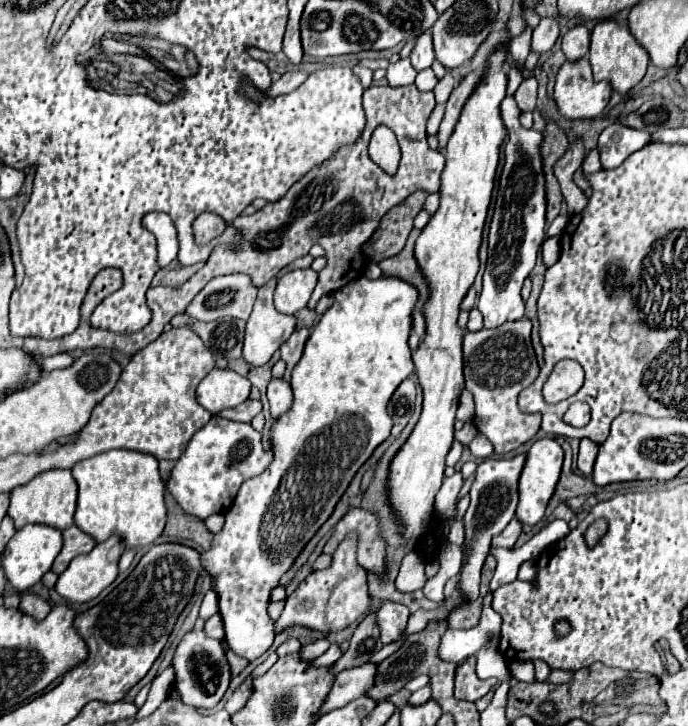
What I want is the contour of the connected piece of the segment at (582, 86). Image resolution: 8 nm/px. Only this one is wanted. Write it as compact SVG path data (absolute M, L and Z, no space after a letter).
M587 57L565 61L557 73L553 99L565 119L595 119L603 113L611 97L607 81L595 83Z

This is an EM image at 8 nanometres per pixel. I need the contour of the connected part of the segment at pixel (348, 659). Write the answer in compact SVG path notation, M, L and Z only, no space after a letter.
M367 615L357 625L357 629L349 641L349 649L331 665L331 673L339 675L345 669L365 665L381 647L383 647L383 643L379 639L379 627L375 623L375 617Z

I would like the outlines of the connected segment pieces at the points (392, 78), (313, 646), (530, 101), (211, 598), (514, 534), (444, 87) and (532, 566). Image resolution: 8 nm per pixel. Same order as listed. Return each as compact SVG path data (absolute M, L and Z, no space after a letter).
M403 59L403 63L395 63L395 65L387 67L387 81L393 87L403 87L403 85L413 83L415 75L417 75L417 71L409 59Z
M321 637L321 639L317 639L317 641L313 641L313 643L307 643L307 645L303 645L303 657L305 659L315 659L315 657L319 657L319 655L323 655L327 649L329 649L329 639L325 639L325 637Z
M527 77L517 93L515 93L515 101L519 105L521 111L533 111L535 109L535 101L537 101L537 79L535 77Z
M207 591L205 599L203 599L203 603L201 603L199 617L201 617L203 621L207 621L207 619L209 619L213 613L217 613L217 611L219 611L219 597L217 597L215 591Z
M513 519L513 521L503 529L503 533L501 533L501 535L497 535L497 537L493 539L493 547L513 549L513 545L515 545L515 541L517 541L519 533L521 533L521 523L519 523L517 519Z
M449 71L437 85L435 85L435 89L433 89L433 93L435 93L435 99L437 99L437 103L445 103L447 99L449 99L449 95L451 95L451 89L455 87L455 83L457 83L457 79L455 79L455 75Z
M529 560L529 562L524 562L521 567L519 567L518 579L522 581L533 582L536 579L537 566L536 561Z

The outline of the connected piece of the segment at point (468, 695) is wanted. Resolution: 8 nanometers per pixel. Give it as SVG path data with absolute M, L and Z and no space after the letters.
M475 657L465 659L465 661L457 667L457 675L455 675L455 697L457 697L457 699L477 701L477 699L483 697L485 693L489 693L495 685L497 685L497 679L481 681L481 679L475 675Z

